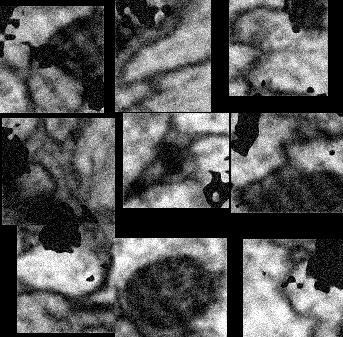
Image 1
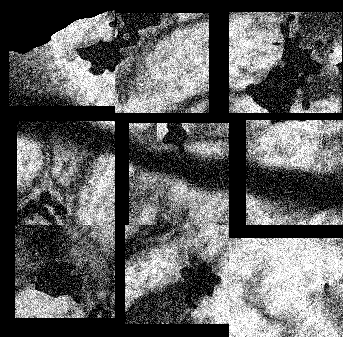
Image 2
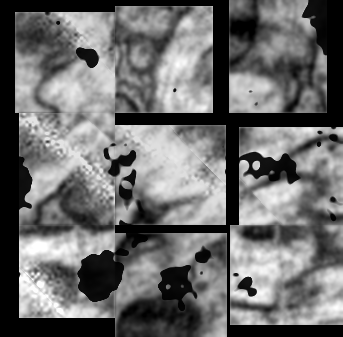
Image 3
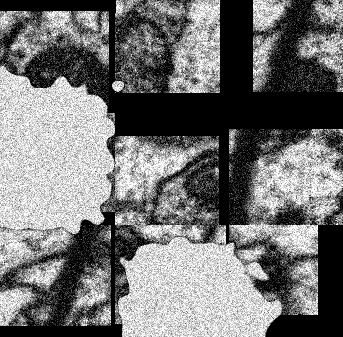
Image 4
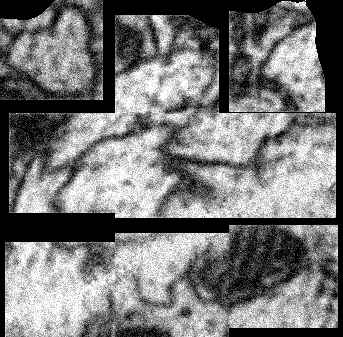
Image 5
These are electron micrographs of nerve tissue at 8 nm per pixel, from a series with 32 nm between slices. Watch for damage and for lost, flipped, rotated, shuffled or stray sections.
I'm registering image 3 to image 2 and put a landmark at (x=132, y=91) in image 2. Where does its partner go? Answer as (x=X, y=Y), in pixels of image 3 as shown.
(x=254, y=141)

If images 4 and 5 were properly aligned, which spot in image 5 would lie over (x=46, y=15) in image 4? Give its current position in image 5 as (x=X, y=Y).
(x=113, y=301)

